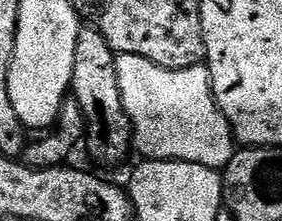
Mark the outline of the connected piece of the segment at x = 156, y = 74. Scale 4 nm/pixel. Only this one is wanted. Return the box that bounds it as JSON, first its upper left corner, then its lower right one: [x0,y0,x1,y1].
[115,55,237,172]

